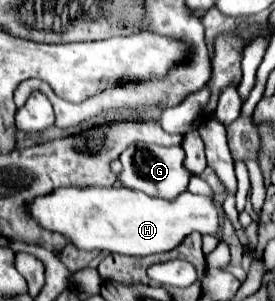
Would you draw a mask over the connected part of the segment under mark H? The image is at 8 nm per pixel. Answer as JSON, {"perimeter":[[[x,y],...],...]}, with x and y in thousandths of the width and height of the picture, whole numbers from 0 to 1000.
{"perimeter":[[[447,618],[404,625],[215,625],[178,651],[120,664],[113,718],[171,764],[222,771],[295,831],[396,831],[462,850],[615,837],[702,771],[789,784],[796,698],[775,651],[665,638],[636,664],[549,658]]]}

